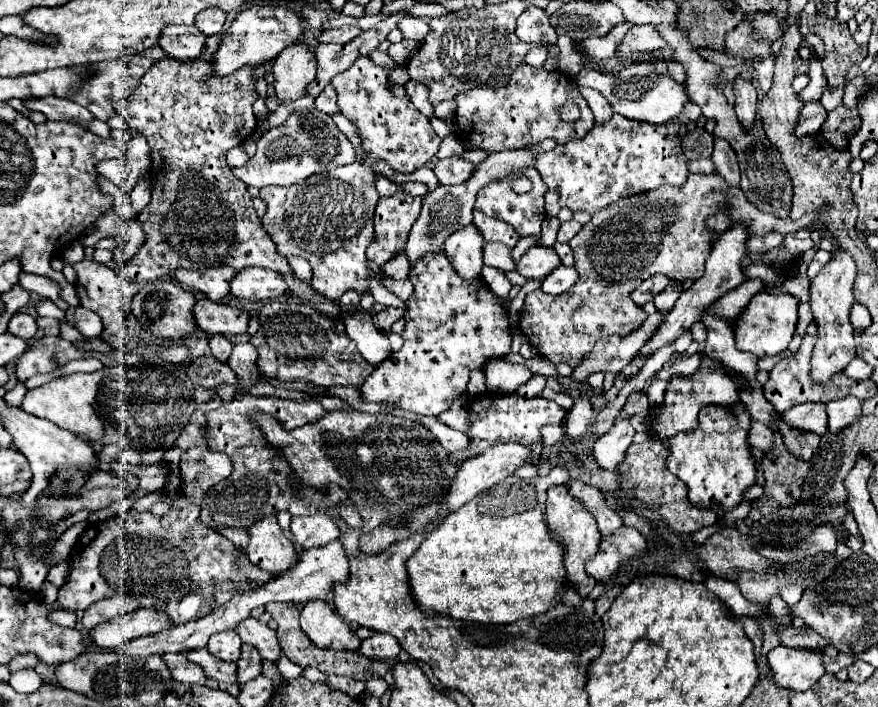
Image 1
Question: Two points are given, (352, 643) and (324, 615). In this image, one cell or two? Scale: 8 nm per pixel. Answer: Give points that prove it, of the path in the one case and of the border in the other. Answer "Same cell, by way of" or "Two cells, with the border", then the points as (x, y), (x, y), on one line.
Same cell, by way of (335, 634)

